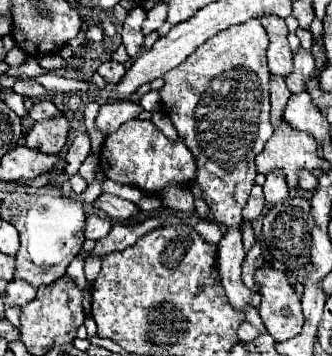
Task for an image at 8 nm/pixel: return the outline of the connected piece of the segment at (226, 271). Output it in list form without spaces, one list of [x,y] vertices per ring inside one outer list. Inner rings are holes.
[[[258,19],[232,25],[220,31],[210,41],[202,43],[182,65],[164,73],[164,87],[160,97],[166,115],[172,119],[178,135],[184,139],[198,165],[196,183],[202,189],[214,219],[224,223],[228,231],[218,243],[218,273],[226,297],[234,309],[246,313],[246,321],[264,331],[258,309],[252,307],[254,291],[240,279],[244,261],[242,249],[242,207],[250,195],[256,177],[254,157],[264,149],[272,137],[268,81],[270,71],[266,65],[268,35]]]

